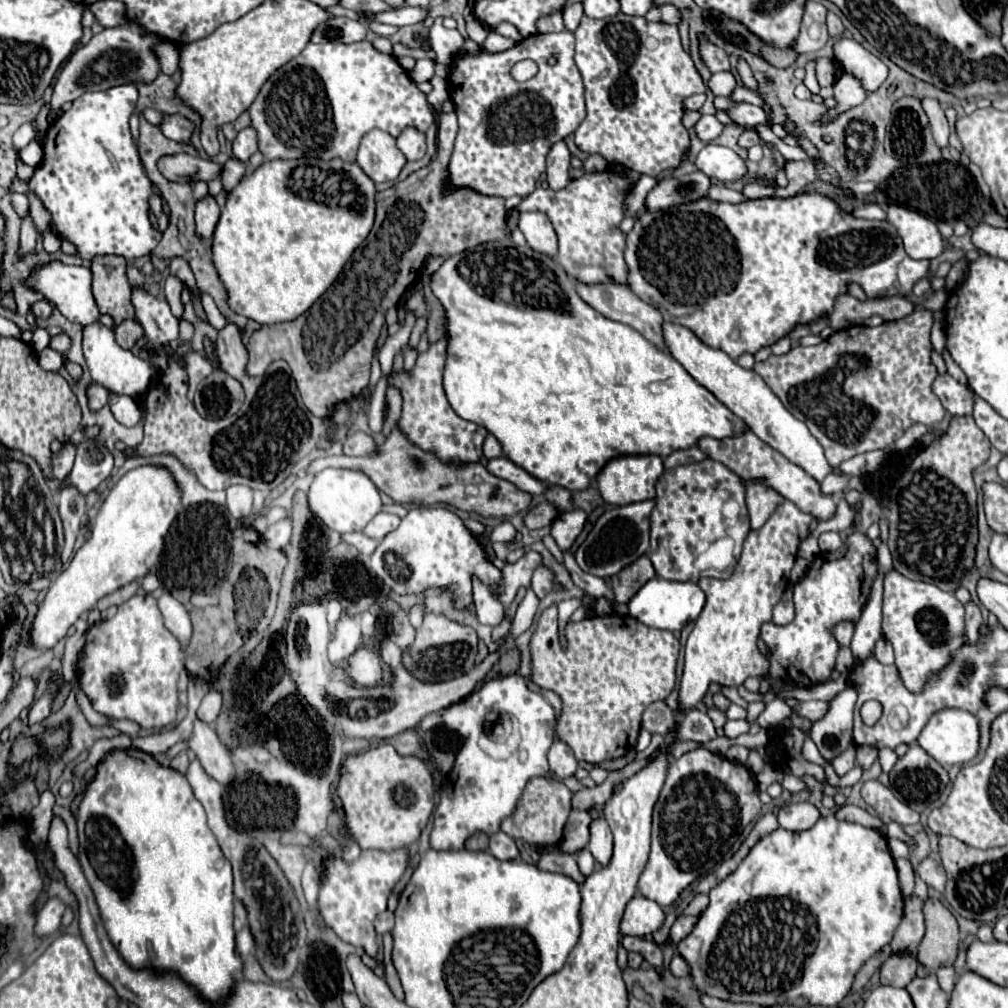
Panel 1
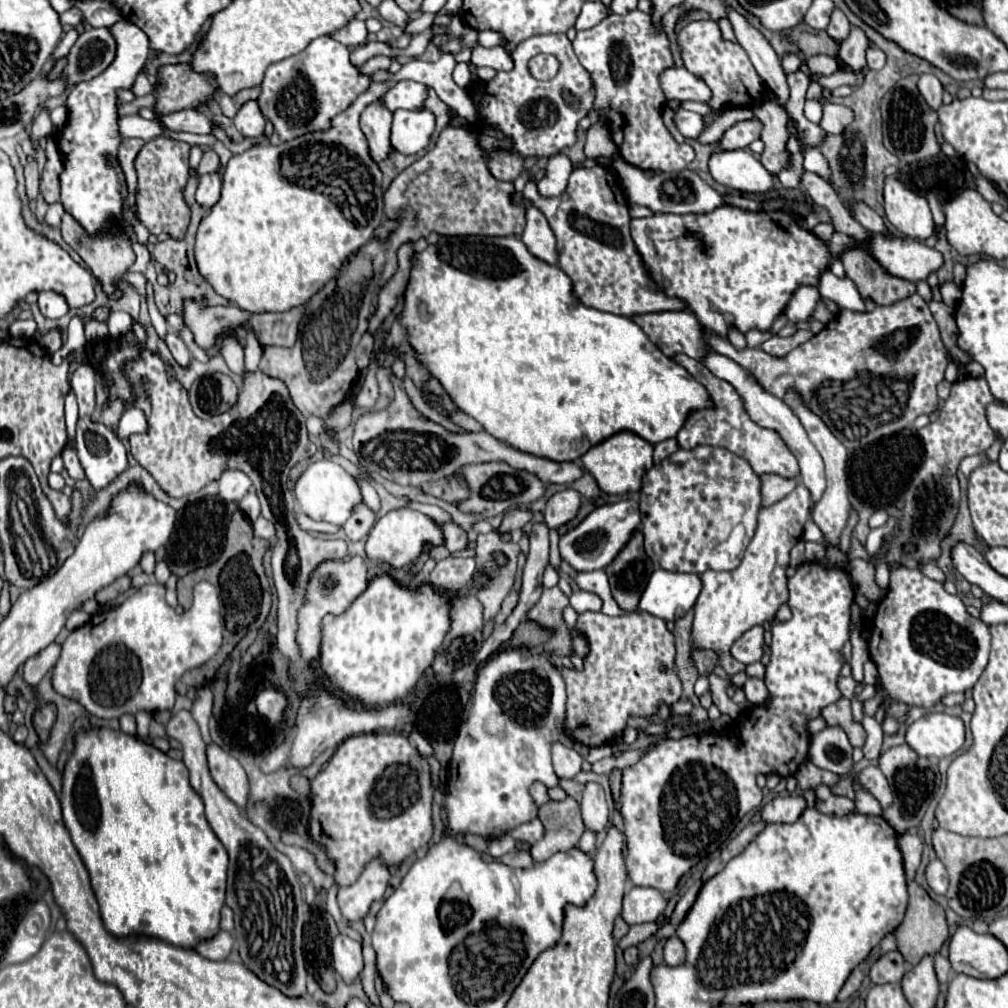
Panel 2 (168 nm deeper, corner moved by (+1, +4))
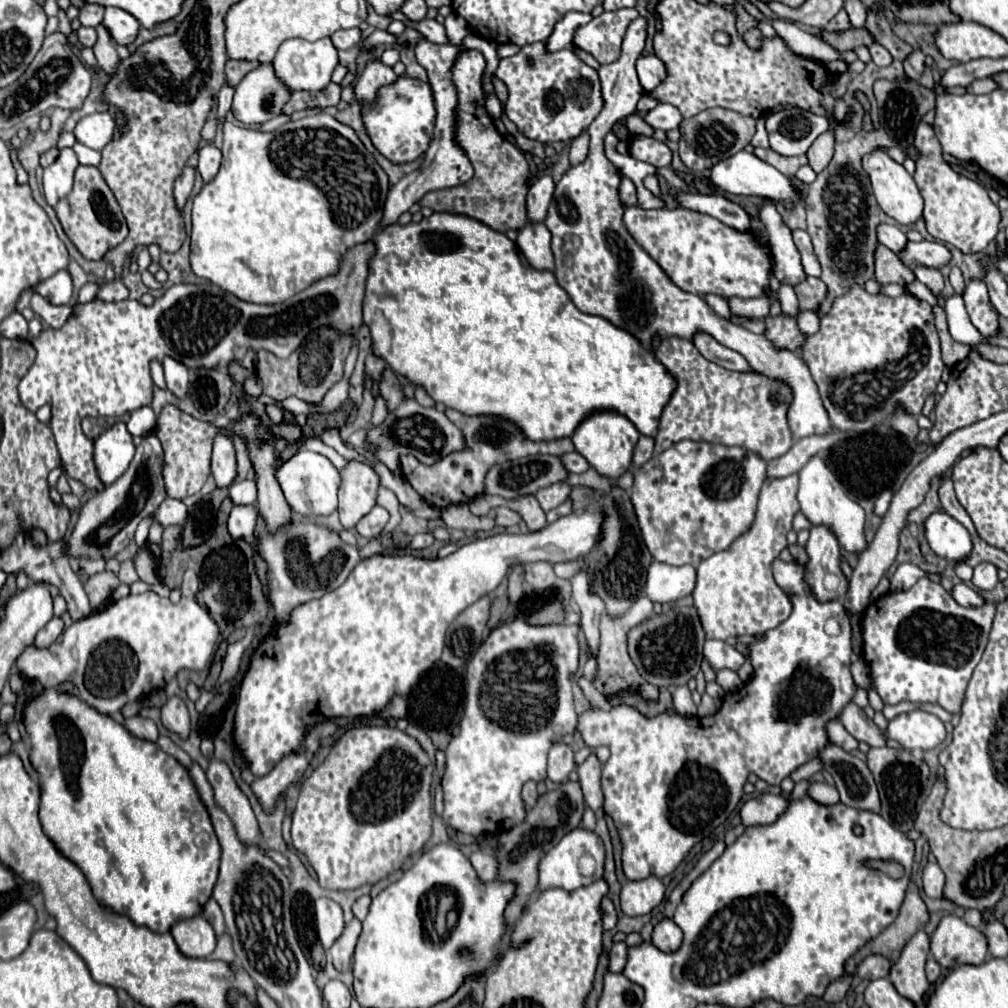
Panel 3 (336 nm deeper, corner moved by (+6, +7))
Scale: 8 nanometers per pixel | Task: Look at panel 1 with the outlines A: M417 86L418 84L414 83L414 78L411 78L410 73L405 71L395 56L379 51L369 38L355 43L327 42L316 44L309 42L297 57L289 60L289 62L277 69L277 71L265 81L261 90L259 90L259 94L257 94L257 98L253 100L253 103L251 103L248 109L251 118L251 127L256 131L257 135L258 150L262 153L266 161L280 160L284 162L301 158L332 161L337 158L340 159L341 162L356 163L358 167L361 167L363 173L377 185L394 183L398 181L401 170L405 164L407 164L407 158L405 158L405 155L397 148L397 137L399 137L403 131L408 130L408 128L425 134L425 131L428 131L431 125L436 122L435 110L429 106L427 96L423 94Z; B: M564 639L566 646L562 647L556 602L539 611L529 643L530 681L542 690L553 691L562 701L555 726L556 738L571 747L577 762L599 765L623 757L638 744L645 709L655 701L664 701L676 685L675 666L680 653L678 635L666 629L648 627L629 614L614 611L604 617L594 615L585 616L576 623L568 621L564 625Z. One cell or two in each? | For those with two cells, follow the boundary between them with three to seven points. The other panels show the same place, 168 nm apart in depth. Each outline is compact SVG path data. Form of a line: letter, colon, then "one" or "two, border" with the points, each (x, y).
A: two, border (396, 139), (383, 130), (371, 129), (360, 140), (356, 162)
B: one

